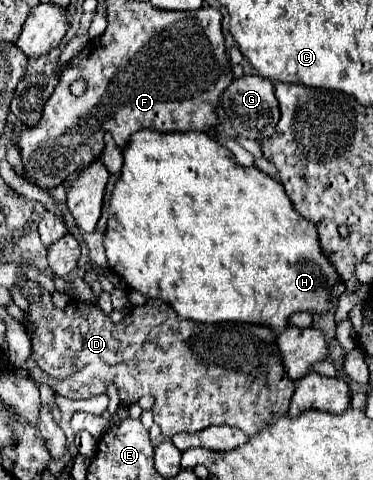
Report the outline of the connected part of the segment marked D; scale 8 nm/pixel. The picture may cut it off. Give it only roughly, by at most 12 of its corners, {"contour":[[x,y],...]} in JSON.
{"contour":[[162,300],[112,324],[30,304],[16,374],[70,400],[152,396],[168,438],[284,416],[294,382],[262,324]]}

